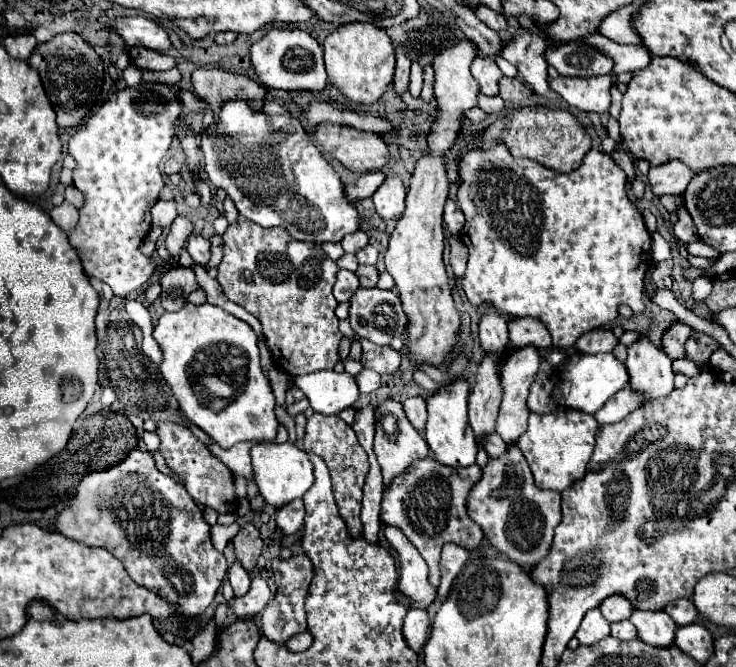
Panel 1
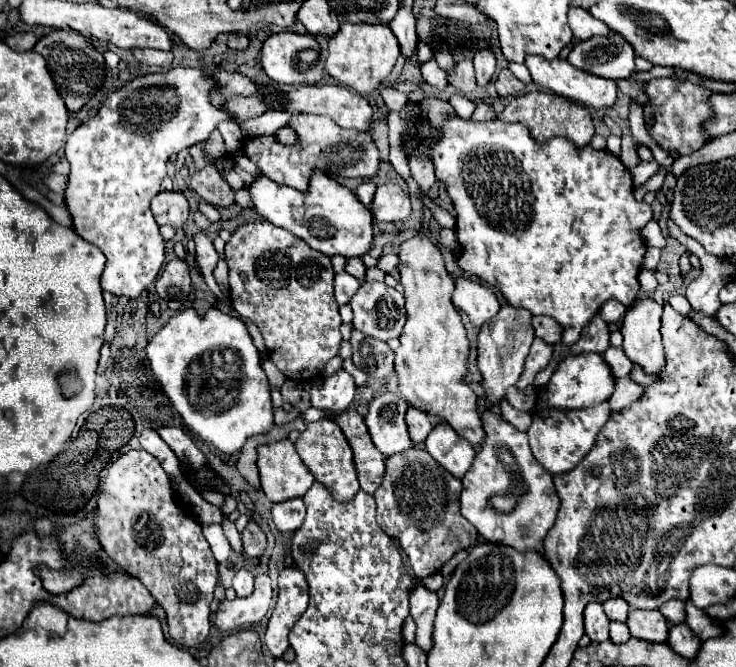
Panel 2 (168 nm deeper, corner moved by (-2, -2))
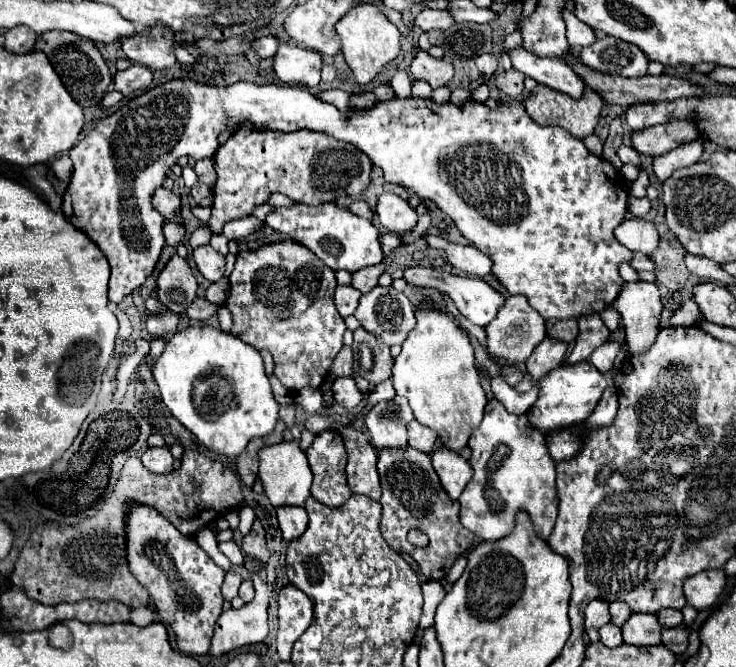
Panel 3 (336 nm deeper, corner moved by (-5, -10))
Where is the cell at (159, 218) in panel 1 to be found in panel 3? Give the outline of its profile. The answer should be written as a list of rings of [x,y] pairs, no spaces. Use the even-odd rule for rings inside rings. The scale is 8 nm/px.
[[[159,187],[155,193],[153,193],[153,207],[157,211],[161,211],[167,221],[175,221],[175,223],[183,223],[179,215],[175,215],[177,207],[181,207],[181,197],[175,195],[173,191],[165,189],[165,187]]]

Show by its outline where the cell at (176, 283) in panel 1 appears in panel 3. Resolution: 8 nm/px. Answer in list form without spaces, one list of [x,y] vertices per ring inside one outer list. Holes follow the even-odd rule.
[[[171,255],[165,269],[157,275],[159,301],[173,313],[183,313],[197,297],[197,281],[191,267],[179,255]]]

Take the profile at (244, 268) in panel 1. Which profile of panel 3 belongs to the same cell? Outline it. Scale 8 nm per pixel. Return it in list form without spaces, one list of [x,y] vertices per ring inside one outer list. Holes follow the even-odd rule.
[[[281,241],[263,245],[257,251],[237,255],[233,273],[229,275],[229,295],[225,307],[233,315],[231,335],[255,349],[267,349],[275,361],[275,377],[289,393],[297,393],[303,387],[319,387],[327,379],[327,371],[339,349],[343,347],[345,321],[337,313],[333,303],[333,291],[337,287],[335,273],[307,247],[293,241]]]

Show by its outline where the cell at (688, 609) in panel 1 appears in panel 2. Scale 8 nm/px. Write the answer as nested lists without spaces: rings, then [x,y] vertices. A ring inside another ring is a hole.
[[[684,601],[664,603],[664,605],[660,607],[660,613],[668,619],[670,625],[678,625],[678,623],[686,621],[686,605],[684,605]]]

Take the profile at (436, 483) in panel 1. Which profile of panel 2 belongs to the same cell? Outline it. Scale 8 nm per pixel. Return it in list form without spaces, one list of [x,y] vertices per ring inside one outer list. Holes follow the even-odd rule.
[[[410,449],[404,451],[404,455],[396,455],[394,459],[386,461],[386,475],[382,485],[378,487],[378,491],[374,493],[376,499],[376,521],[380,525],[380,529],[396,539],[402,547],[402,551],[408,555],[408,561],[414,569],[414,573],[420,579],[426,579],[434,573],[440,571],[440,567],[460,549],[472,549],[478,543],[478,531],[474,529],[474,525],[462,517],[460,513],[460,491],[462,491],[462,479],[454,477],[452,473],[448,473],[438,461],[432,459],[430,453],[426,453],[424,449]]]

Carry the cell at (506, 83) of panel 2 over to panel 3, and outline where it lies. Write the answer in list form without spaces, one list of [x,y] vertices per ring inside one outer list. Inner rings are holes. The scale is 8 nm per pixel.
[[[509,69],[509,71],[501,71],[495,77],[495,85],[499,91],[503,91],[509,97],[517,97],[523,91],[523,79],[525,75],[521,75],[521,71],[517,69]]]

